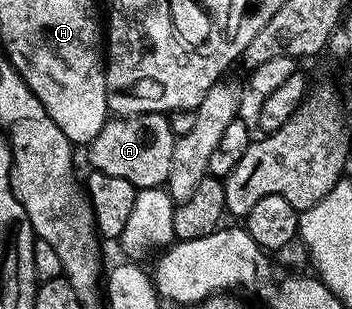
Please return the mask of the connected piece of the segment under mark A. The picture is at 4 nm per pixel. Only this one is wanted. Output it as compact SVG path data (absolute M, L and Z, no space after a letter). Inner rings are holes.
M145 113L139 117L111 116L100 135L90 141L89 168L95 173L128 179L128 183L132 183L137 190L162 187L168 179L168 167L172 167L175 140L170 118L165 113Z

